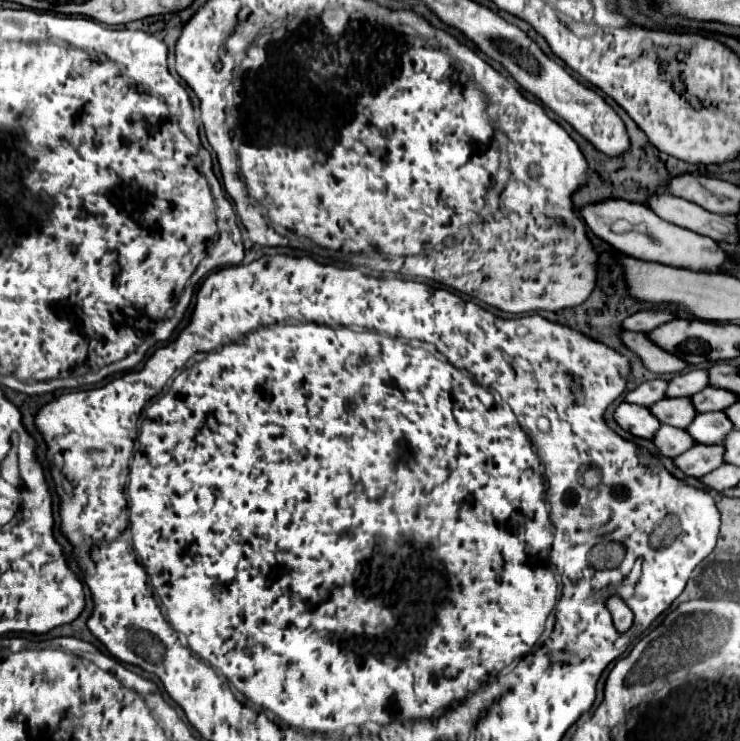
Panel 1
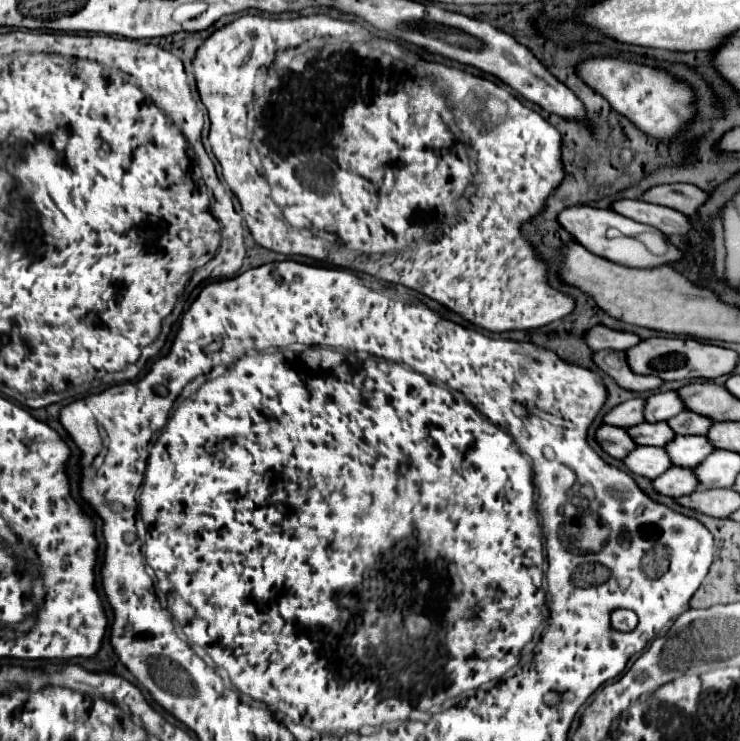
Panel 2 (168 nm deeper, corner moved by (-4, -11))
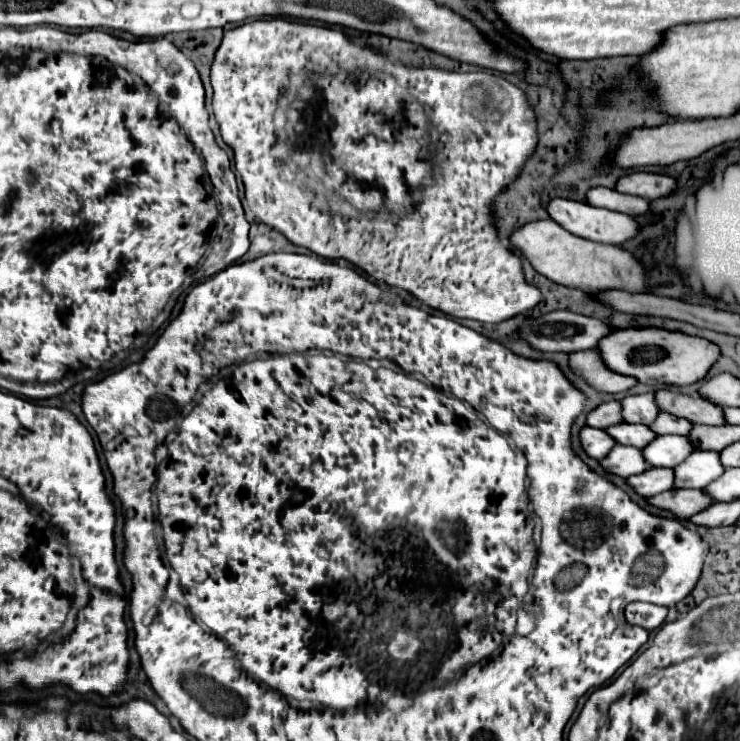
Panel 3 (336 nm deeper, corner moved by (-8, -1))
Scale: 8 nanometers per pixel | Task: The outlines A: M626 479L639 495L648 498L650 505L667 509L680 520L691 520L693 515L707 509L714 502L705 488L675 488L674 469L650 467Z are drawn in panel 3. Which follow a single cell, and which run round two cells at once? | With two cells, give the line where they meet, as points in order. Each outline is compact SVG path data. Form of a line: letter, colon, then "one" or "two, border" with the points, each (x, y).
A: two, border (674, 488), (669, 488), (647, 497)

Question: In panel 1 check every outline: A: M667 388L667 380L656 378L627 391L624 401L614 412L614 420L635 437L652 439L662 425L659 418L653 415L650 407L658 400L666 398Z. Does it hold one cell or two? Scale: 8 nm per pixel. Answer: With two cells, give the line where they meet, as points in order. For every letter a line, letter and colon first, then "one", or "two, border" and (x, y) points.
A: two, border (624, 401), (637, 403), (650, 406)

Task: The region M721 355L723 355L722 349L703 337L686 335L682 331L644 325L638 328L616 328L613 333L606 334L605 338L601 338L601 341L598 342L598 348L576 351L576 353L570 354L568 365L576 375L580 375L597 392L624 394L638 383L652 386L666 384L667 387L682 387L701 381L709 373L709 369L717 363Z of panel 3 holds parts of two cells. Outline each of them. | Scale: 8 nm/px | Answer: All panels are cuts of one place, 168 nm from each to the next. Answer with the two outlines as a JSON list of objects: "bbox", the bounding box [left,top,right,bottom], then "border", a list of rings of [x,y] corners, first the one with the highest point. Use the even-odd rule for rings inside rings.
[{"bbox":[598,327,722,387],"border":[[[660,327],[616,328],[598,342],[598,352],[606,368],[622,376],[636,377],[639,383],[682,387],[701,381],[722,354],[718,345],[703,337],[686,335]]]},{"bbox":[568,348,639,394],"border":[[[598,348],[570,354],[568,365],[597,392],[624,394],[639,383],[636,377],[622,376],[606,368]]]}]

